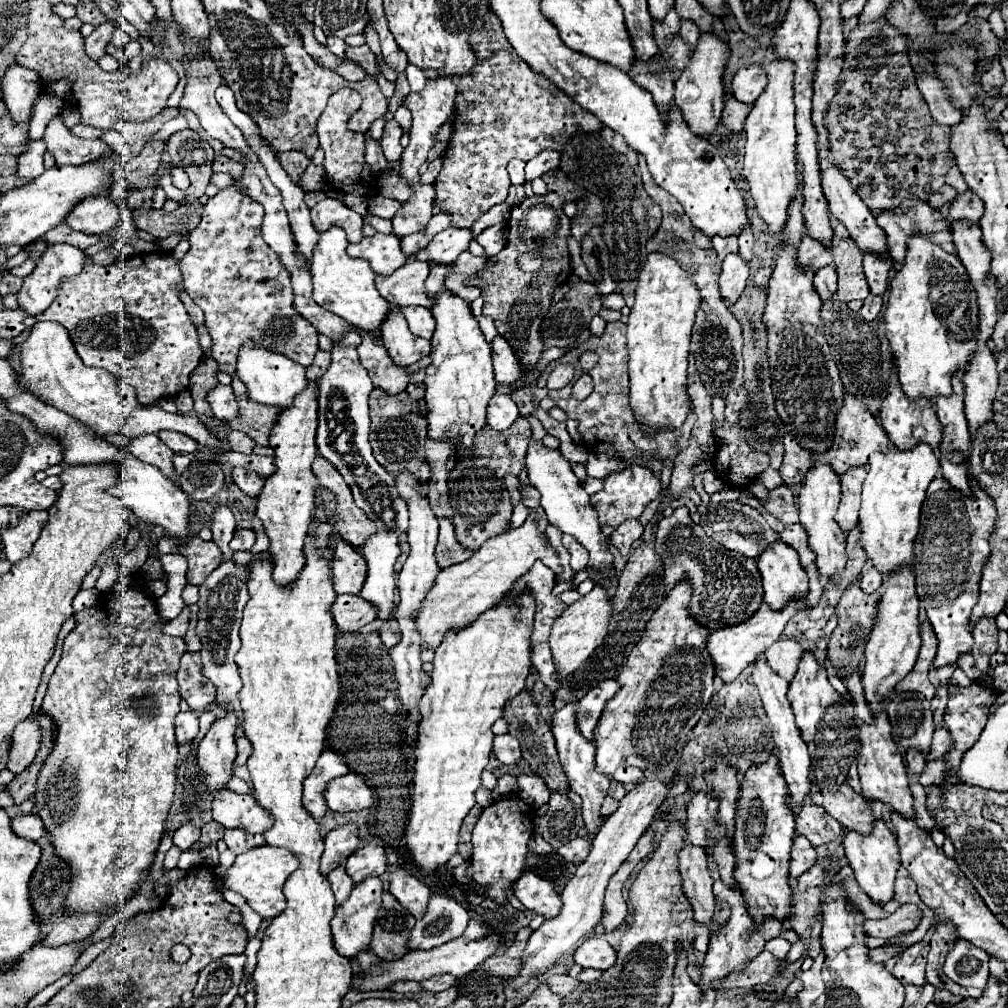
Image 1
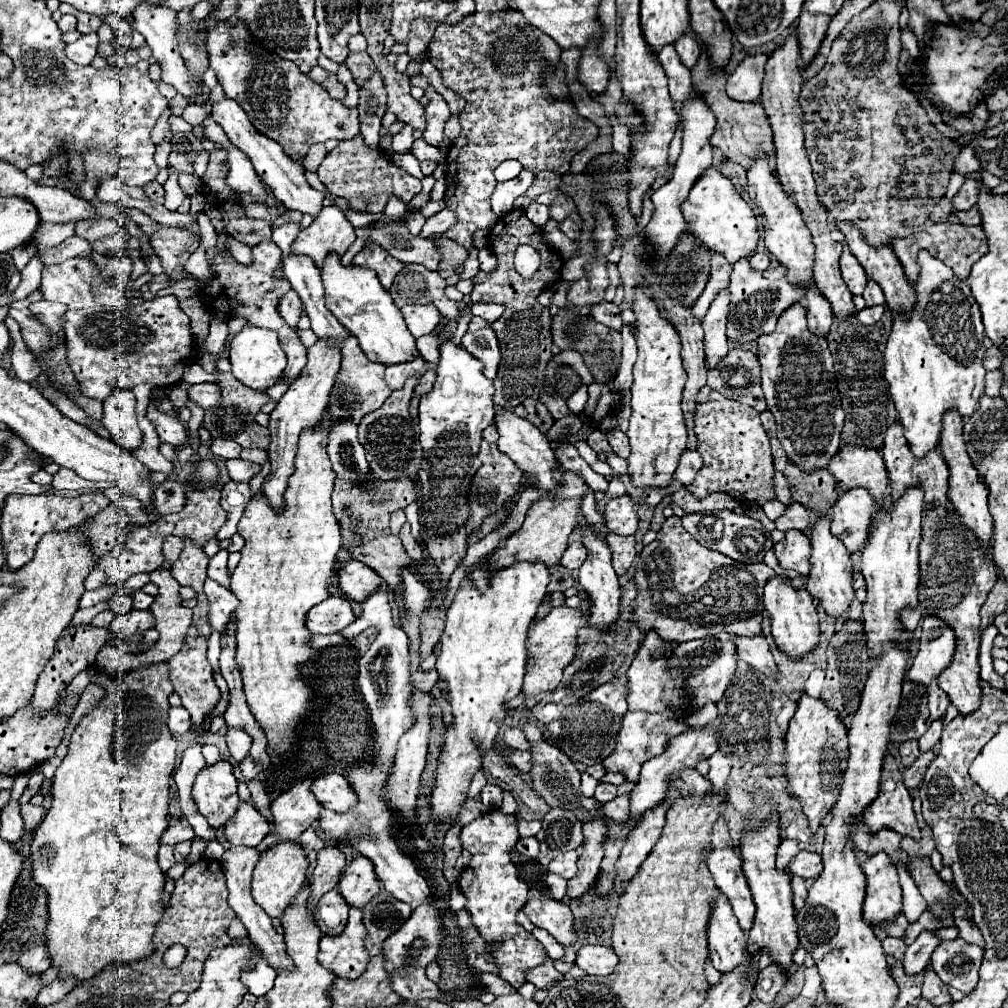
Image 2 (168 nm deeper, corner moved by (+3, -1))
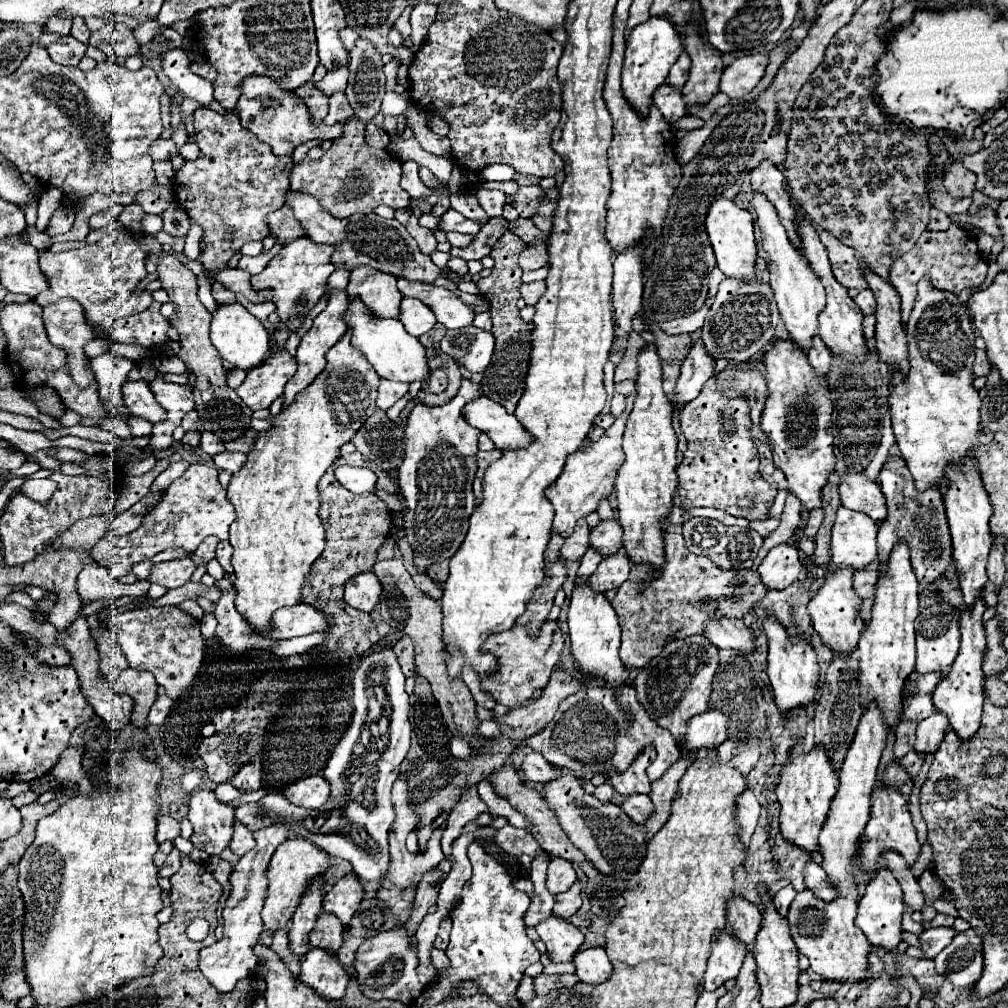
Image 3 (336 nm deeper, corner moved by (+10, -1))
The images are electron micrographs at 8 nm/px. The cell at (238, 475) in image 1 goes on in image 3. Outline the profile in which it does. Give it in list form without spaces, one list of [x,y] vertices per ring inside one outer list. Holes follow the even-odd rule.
[[[222,451],[222,453],[214,455],[212,459],[214,459],[216,469],[224,469],[224,471],[236,473],[244,465],[246,455],[244,453],[238,453],[238,451]]]

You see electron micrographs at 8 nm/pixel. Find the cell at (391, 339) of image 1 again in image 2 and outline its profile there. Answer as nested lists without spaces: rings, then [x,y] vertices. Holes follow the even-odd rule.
[[[417,353],[417,357],[411,359],[411,361],[389,365],[389,367],[385,369],[385,381],[387,381],[387,385],[389,385],[391,389],[401,389],[403,383],[405,383],[405,379],[407,379],[409,375],[413,375],[415,371],[421,371],[423,365],[425,365],[425,359]]]

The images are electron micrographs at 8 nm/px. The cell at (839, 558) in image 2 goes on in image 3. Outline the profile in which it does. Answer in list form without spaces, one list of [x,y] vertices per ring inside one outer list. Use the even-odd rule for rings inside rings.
[[[832,567],[824,577],[824,587],[810,599],[808,613],[812,617],[812,625],[820,635],[822,643],[828,645],[834,653],[852,653],[858,647],[860,633],[866,629],[860,619],[860,603],[862,599],[854,593],[852,587],[852,569],[836,569]]]

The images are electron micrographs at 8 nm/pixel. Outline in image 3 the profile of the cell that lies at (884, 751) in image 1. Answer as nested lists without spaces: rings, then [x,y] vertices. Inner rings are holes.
[[[878,787],[872,793],[872,809],[870,809],[870,821],[862,833],[862,841],[860,841],[860,851],[858,851],[858,859],[860,871],[866,871],[870,875],[878,873],[878,859],[884,851],[896,851],[900,853],[906,863],[912,867],[912,863],[918,859],[920,853],[920,843],[916,839],[916,829],[912,825],[912,817],[910,817],[910,809],[908,809],[908,801],[904,799],[904,795],[896,789],[890,787]]]

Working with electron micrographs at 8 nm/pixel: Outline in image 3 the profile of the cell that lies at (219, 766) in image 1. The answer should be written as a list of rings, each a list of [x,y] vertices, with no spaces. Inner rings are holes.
[[[196,791],[190,799],[188,821],[194,827],[190,841],[208,855],[220,855],[232,839],[232,807],[216,801],[214,791]]]

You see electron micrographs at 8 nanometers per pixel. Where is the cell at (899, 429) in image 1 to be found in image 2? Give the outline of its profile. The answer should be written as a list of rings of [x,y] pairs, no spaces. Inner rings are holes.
[[[899,421],[887,427],[885,431],[885,441],[883,441],[883,459],[885,467],[889,471],[891,479],[891,497],[899,497],[907,487],[921,487],[925,491],[925,503],[935,501],[935,505],[945,505],[947,503],[947,491],[949,491],[949,467],[941,455],[941,449],[935,447],[931,449],[925,457],[915,457],[913,451],[909,449],[909,443],[903,435],[903,427]]]

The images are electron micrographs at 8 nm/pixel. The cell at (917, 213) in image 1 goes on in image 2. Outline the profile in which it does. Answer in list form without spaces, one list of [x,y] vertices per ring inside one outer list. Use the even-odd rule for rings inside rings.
[[[927,221],[921,233],[909,235],[909,237],[901,237],[901,239],[893,239],[891,247],[895,251],[895,255],[899,257],[907,279],[913,283],[917,273],[919,273],[919,265],[917,265],[917,251],[919,249],[927,249],[933,257],[939,257],[943,263],[951,265],[951,269],[955,269],[955,275],[965,279],[973,267],[973,263],[987,251],[987,241],[983,241],[983,229],[979,227],[963,227],[963,225],[955,225],[955,223],[935,223],[935,221]]]

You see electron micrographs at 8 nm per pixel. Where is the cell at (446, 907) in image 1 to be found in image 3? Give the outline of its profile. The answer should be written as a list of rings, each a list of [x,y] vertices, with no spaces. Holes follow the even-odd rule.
[[[392,929],[386,933],[378,933],[376,937],[364,941],[360,949],[356,949],[356,979],[360,983],[360,991],[370,1001],[382,1001],[382,999],[396,999],[404,1005],[410,1005],[420,993],[422,983],[418,981],[418,957],[416,949],[410,945],[406,937],[406,929]]]

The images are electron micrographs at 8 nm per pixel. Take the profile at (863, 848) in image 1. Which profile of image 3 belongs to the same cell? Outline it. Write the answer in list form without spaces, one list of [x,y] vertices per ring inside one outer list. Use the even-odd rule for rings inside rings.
[[[880,869],[876,877],[868,883],[866,893],[858,903],[856,925],[862,929],[870,945],[880,947],[884,951],[894,951],[902,941],[902,913],[904,913],[904,903],[902,903],[900,883],[892,877],[892,873],[888,873],[888,869]]]

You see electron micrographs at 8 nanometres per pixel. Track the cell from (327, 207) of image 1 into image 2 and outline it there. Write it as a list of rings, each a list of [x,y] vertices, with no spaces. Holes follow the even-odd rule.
[[[323,207],[319,211],[319,215],[315,217],[315,221],[307,229],[303,229],[299,233],[299,237],[295,239],[295,253],[311,255],[313,261],[315,261],[315,265],[323,265],[325,253],[335,251],[335,253],[343,255],[355,243],[355,239],[357,239],[355,237],[355,227],[347,221],[345,213],[339,207]]]

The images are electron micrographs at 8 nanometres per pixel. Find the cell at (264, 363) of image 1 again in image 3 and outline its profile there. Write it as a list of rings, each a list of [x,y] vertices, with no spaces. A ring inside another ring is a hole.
[[[238,301],[234,303],[224,303],[218,305],[218,309],[212,313],[212,329],[210,329],[210,337],[214,347],[220,351],[220,355],[234,363],[238,369],[242,371],[250,371],[256,365],[260,365],[266,355],[268,355],[268,331],[266,327]]]

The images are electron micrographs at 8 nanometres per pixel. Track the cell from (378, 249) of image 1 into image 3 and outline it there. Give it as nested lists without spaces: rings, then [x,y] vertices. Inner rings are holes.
[[[362,265],[360,269],[352,271],[346,291],[350,299],[362,299],[372,317],[400,317],[402,293],[398,291],[396,279],[388,277],[388,273],[380,273]]]

